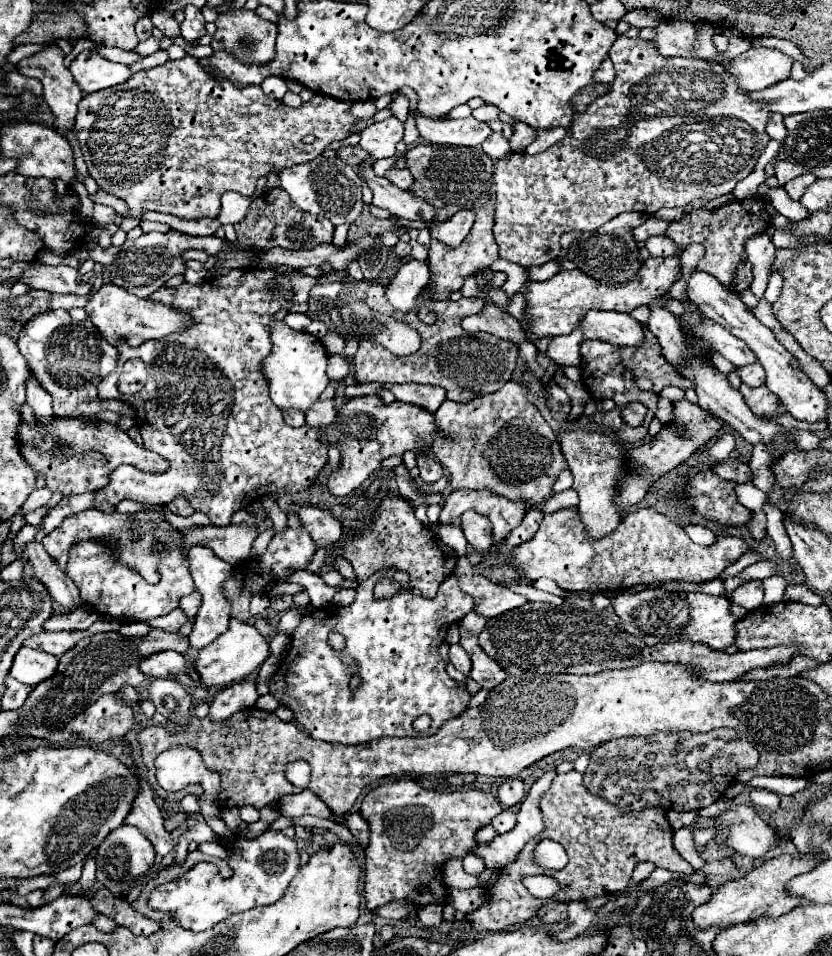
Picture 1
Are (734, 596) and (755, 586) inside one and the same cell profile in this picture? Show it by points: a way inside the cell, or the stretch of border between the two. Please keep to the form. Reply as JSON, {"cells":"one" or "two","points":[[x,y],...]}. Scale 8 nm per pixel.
{"cells":"one","points":[[747,596]]}

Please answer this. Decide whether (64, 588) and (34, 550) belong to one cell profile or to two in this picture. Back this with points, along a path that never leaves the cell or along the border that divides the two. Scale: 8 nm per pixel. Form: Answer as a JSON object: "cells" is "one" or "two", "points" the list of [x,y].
{"cells":"one","points":[[47,569]]}

